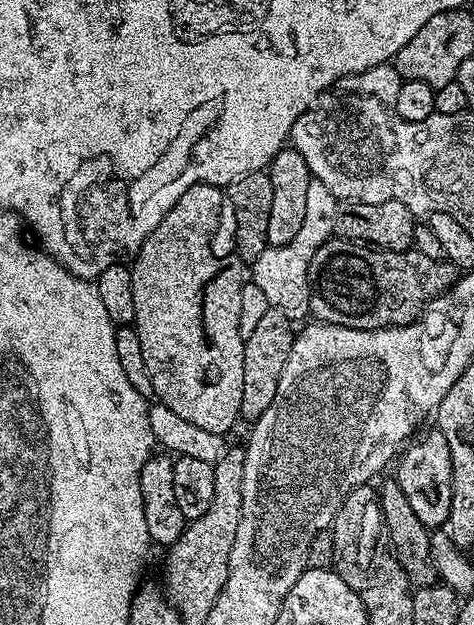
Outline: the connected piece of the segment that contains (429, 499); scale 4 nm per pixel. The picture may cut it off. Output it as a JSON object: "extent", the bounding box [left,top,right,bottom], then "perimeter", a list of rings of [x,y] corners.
{"extent":[396,430,452,530],"perimeter":[[[437,430],[426,432],[406,453],[398,464],[396,479],[404,490],[419,525],[426,530],[438,530],[443,527],[452,510],[452,454],[448,450],[448,438]]]}

